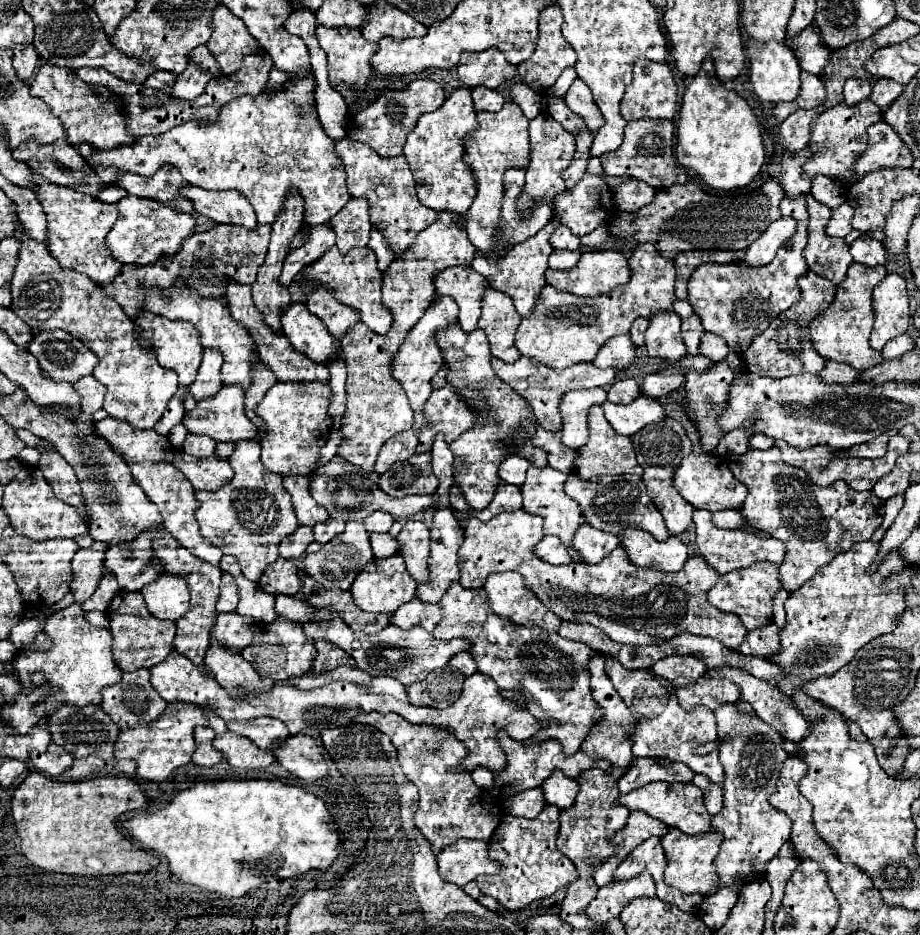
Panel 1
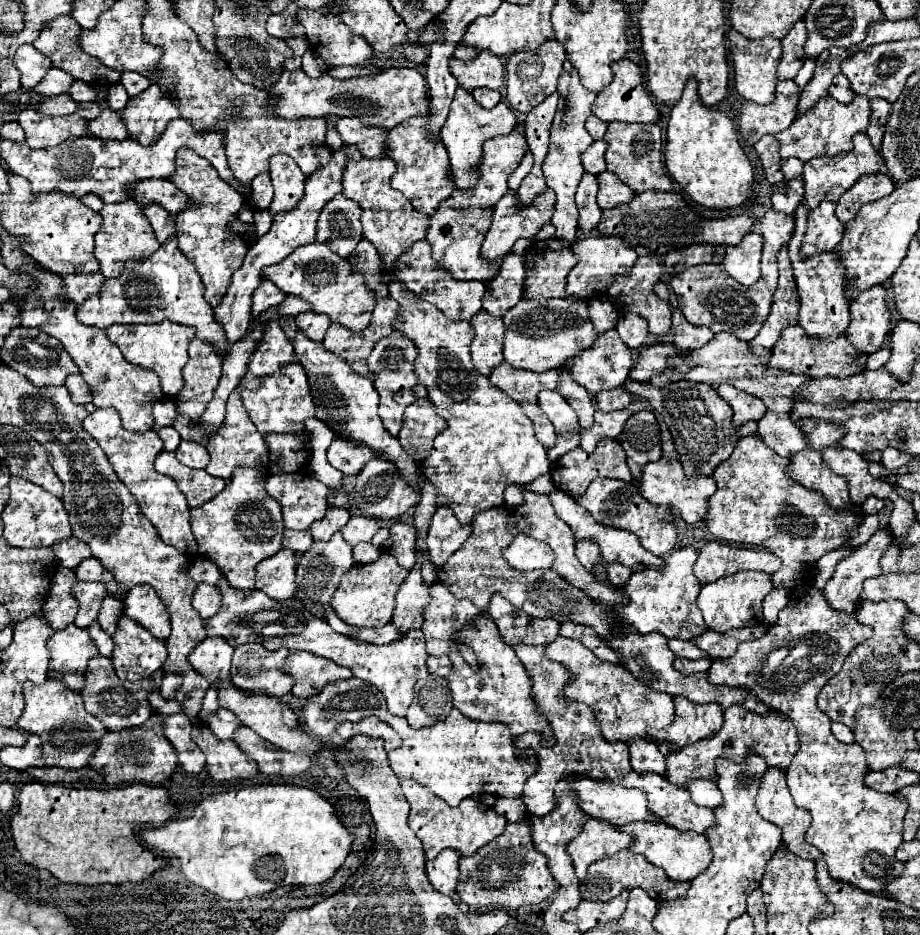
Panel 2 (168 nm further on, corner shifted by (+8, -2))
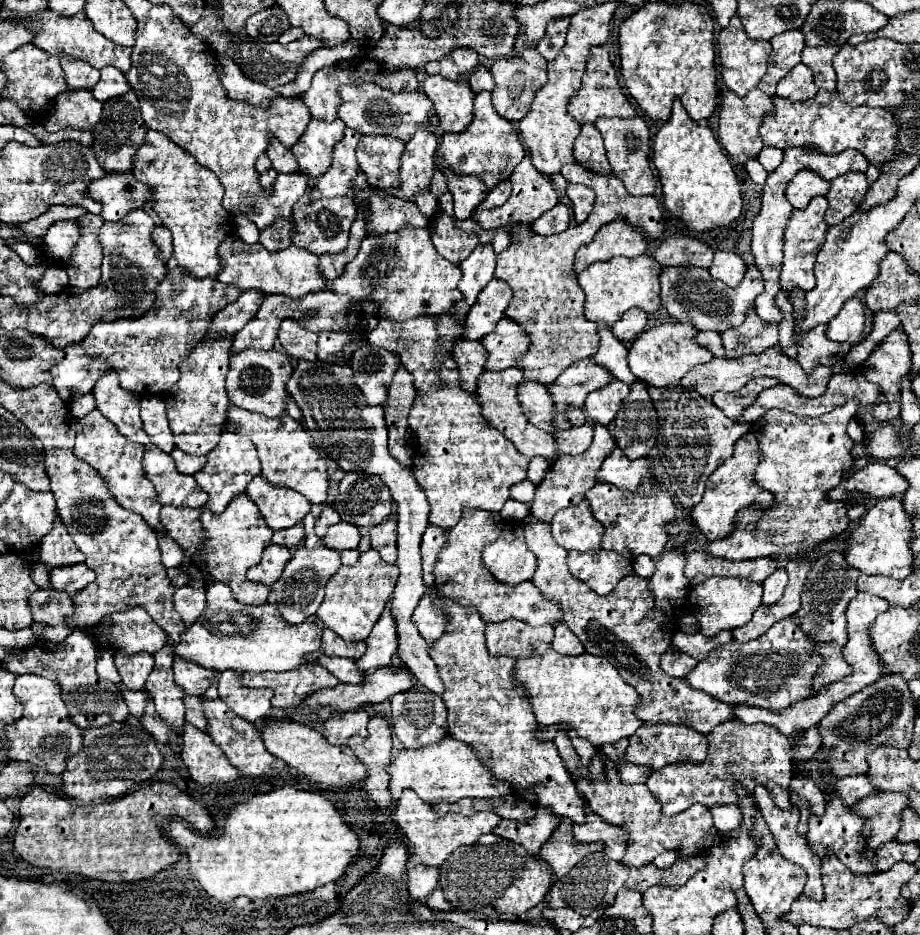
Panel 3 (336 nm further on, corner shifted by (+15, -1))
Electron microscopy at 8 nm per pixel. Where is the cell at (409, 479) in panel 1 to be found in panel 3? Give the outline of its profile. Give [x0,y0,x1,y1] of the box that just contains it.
[332,472,392,528]

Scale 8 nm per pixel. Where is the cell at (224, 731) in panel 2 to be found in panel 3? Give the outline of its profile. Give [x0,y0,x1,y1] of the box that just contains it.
[186,708,206,730]

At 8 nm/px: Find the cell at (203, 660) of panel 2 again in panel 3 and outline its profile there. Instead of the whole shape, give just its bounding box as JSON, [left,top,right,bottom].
[172,660,218,696]

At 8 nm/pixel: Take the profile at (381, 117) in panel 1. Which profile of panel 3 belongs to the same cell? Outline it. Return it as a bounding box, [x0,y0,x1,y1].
[292,118,346,178]

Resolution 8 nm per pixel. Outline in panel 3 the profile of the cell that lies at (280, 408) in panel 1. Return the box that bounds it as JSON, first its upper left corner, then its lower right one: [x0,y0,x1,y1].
[226,348,292,416]

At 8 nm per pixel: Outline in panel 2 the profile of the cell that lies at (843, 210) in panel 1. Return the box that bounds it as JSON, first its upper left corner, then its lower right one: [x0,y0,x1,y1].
[801,201,845,255]

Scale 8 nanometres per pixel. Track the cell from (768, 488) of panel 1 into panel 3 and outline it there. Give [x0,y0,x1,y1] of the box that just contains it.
[692,432,772,540]

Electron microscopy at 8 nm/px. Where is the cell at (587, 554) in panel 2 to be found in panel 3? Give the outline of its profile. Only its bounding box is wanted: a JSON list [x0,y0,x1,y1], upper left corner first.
[568,549,632,596]

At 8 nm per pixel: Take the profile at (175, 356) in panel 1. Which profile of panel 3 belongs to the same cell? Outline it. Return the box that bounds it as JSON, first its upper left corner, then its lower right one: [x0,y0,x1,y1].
[52,268,240,402]

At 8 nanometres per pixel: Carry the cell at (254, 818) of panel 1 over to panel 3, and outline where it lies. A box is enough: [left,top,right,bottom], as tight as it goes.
[166,786,360,902]

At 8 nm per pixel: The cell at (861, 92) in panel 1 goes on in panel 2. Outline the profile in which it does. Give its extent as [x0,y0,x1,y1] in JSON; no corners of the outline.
[829,73,855,105]

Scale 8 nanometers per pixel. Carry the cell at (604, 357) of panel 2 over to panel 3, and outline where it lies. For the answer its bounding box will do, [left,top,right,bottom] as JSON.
[548,360,612,430]

